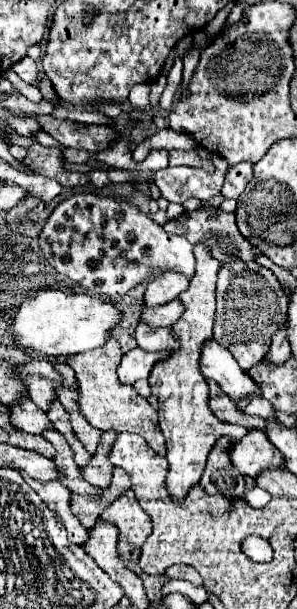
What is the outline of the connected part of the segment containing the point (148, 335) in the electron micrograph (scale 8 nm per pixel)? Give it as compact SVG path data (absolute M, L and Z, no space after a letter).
M143 323L137 325L135 329L135 341L137 347L145 349L145 351L173 351L177 349L177 341L171 335L171 329L151 329Z

